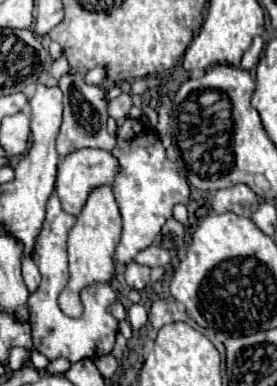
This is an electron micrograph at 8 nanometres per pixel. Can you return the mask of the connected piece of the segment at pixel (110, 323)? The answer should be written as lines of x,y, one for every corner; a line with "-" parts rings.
50,196
46,206
46,220
32,254
32,260
42,274
42,282
40,282
40,288
28,298
28,306
34,318
32,342
36,350
40,350
48,360
68,358
70,362
78,362
84,358
100,358
104,354
110,354
116,340
116,332
118,332
118,320
108,312
108,306
112,306
118,300
118,296
108,284
98,284
98,286
82,290
84,316
78,320
68,318
58,306
58,294
64,290
68,282
66,236
68,236
68,230
74,226
74,222
76,218
62,210
58,196

